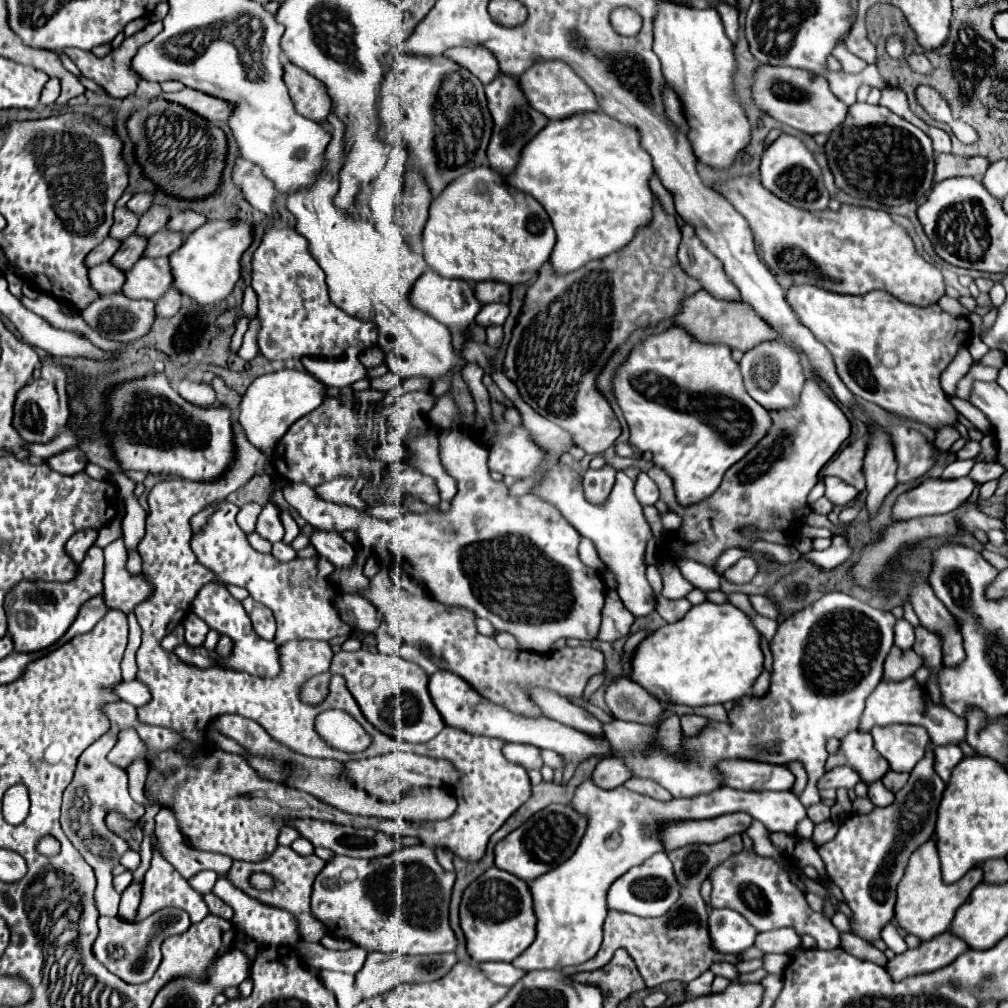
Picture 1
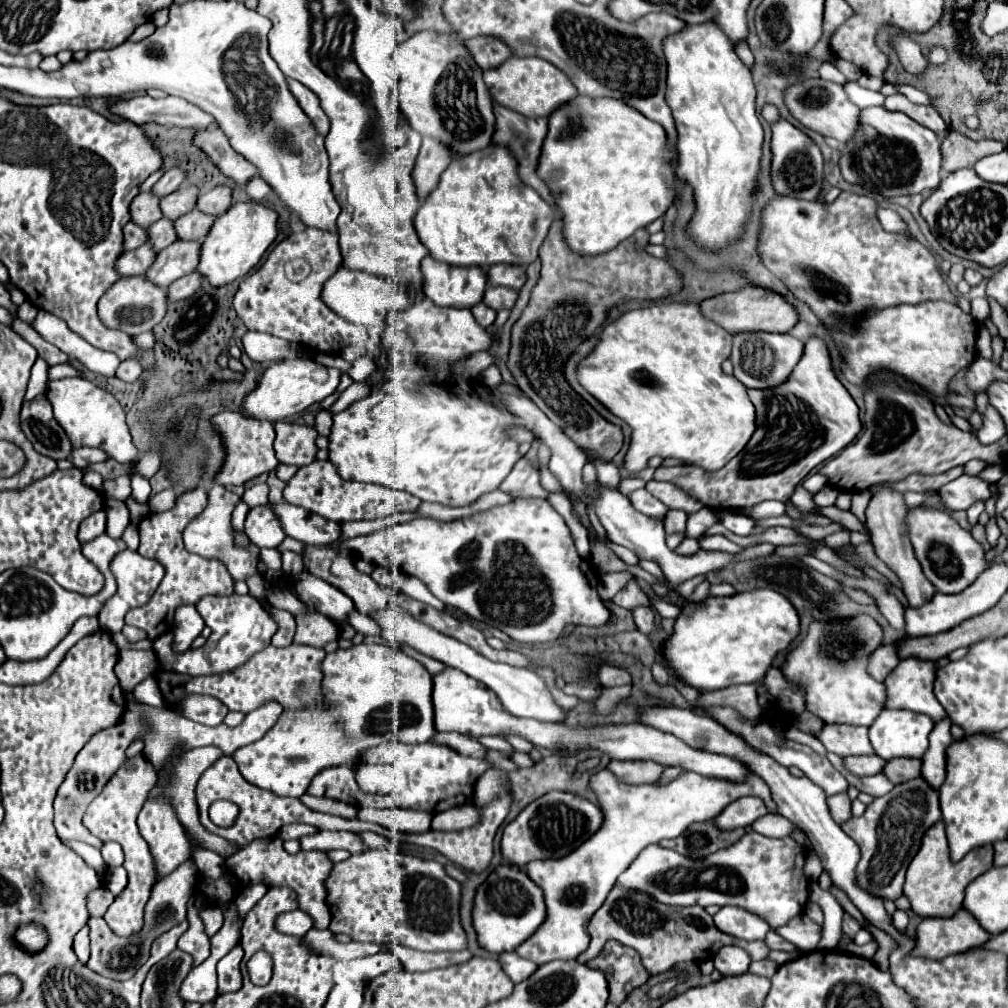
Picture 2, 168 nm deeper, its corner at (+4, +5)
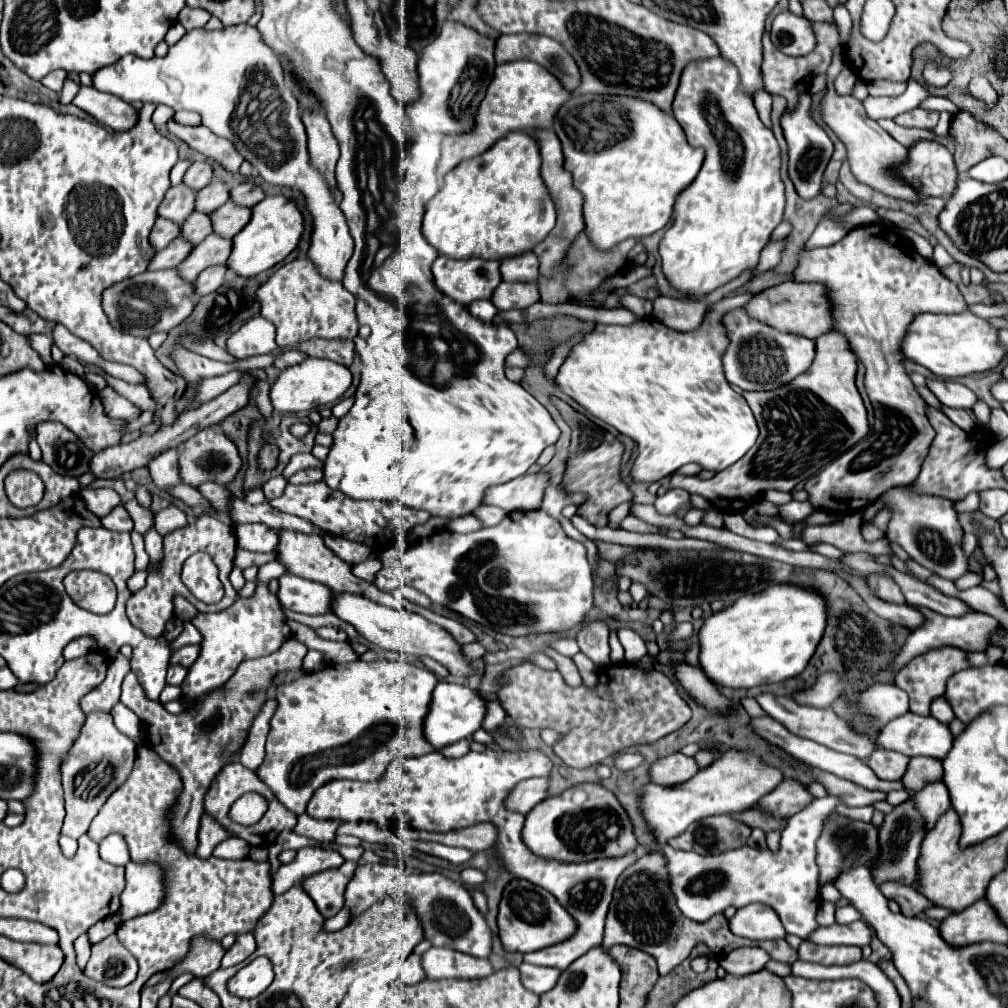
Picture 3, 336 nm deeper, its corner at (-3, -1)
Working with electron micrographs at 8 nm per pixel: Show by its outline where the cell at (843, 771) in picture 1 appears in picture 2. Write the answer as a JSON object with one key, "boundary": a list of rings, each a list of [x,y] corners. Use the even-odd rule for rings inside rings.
{"boundary":[[[863,755],[863,757],[845,757],[845,767],[857,775],[857,777],[867,777],[867,775],[877,775],[885,767],[885,759],[879,755]]]}

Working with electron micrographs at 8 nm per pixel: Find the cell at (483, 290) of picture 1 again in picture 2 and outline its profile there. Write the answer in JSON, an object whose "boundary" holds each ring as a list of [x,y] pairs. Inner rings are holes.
{"boundary":[[[493,265],[493,269],[487,269],[489,285],[503,285],[511,289],[521,289],[527,275],[525,269],[513,269],[513,265]]]}

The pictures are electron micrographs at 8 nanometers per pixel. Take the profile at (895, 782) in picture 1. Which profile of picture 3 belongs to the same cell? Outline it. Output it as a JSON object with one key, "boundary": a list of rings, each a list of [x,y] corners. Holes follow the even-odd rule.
{"boundary":[[[912,757],[900,781],[908,791],[920,791],[926,783],[938,779],[942,779],[942,761],[928,757]]]}

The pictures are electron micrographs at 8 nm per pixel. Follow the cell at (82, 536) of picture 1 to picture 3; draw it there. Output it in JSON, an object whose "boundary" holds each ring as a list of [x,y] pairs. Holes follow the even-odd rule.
{"boundary":[[[118,505],[112,513],[102,517],[102,527],[108,531],[132,531],[132,519],[124,511],[124,507]]]}

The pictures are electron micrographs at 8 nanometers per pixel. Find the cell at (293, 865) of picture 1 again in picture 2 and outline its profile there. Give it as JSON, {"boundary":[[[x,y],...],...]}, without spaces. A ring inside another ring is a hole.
{"boundary":[[[267,837],[257,839],[249,847],[239,849],[235,855],[231,855],[227,861],[227,871],[233,873],[243,885],[257,885],[265,883],[267,887],[291,887],[299,897],[299,905],[305,913],[309,913],[315,921],[317,929],[327,929],[331,921],[329,905],[327,905],[327,889],[325,879],[329,877],[333,863],[331,859],[321,851],[299,851],[295,855],[289,855],[283,849],[283,841],[279,837]]]}

